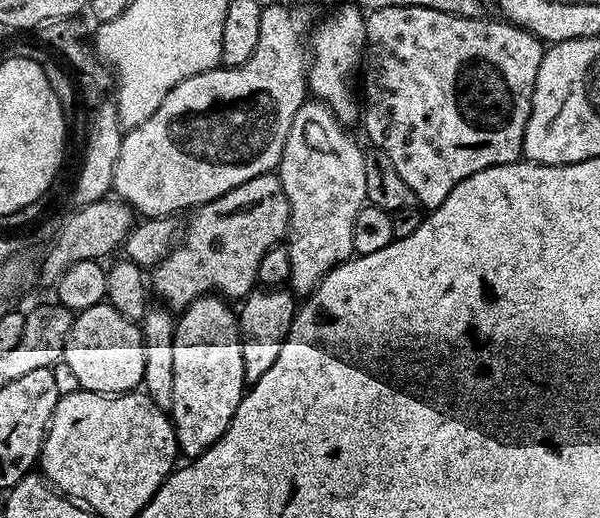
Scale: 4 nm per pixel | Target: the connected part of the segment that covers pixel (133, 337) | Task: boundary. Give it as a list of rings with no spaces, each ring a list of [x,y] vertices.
[[[108,304],[81,311],[66,341],[64,360],[81,389],[113,395],[137,391],[144,376],[144,344],[139,323],[129,322]]]

